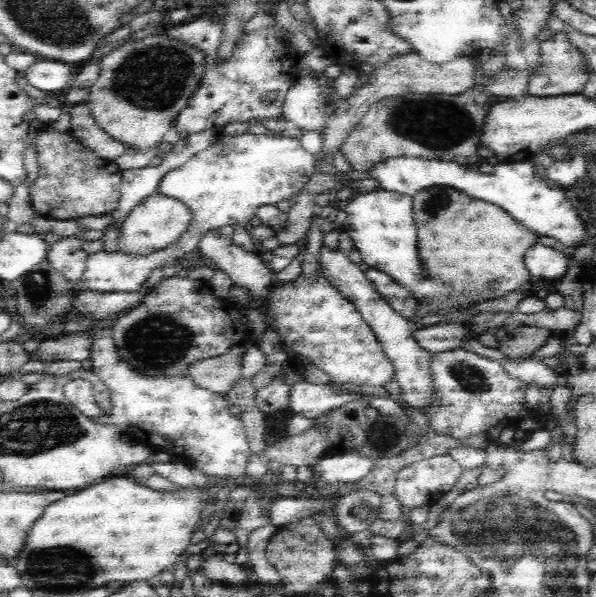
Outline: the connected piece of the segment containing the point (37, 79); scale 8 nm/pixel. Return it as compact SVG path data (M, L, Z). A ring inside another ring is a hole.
M38 59L35 64L29 66L25 71L27 83L31 84L34 89L38 88L47 94L69 88L71 85L72 78L69 63Z

